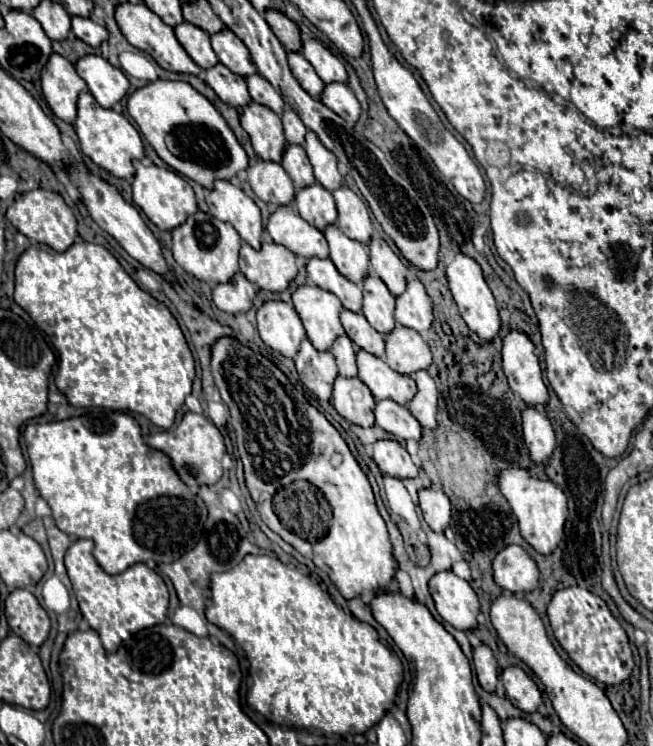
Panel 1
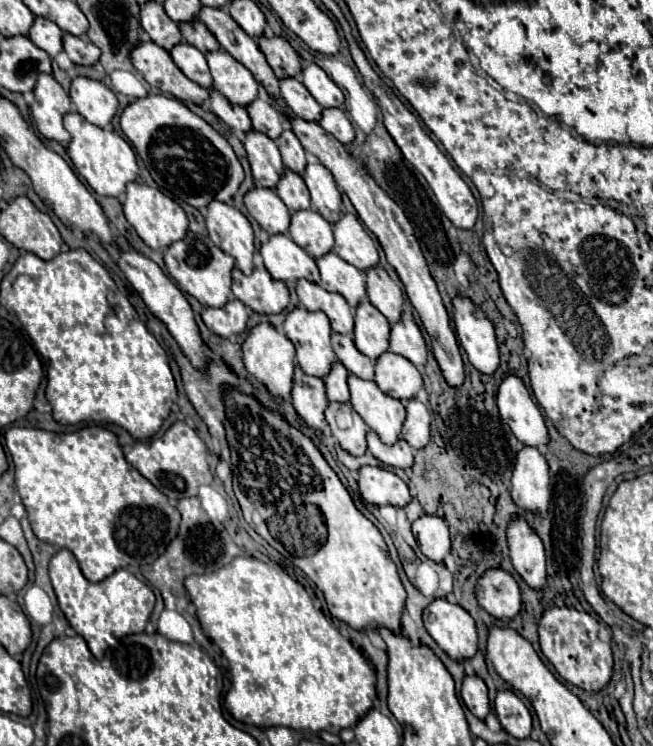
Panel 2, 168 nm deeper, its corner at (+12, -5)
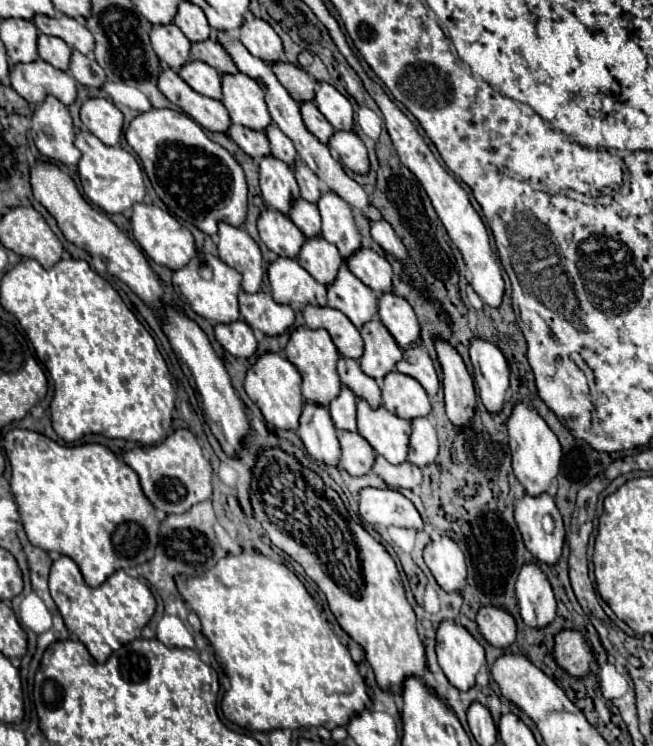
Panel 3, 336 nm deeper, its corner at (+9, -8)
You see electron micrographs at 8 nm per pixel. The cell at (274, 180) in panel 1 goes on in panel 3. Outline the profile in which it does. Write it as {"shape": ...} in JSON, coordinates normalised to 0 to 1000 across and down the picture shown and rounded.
{"shape":[[[415,276],[403,279],[394,295],[394,308],[400,322],[424,340],[424,343],[446,343],[452,346],[458,340],[458,332],[464,330],[464,311],[446,298],[443,290],[436,290],[427,282],[418,282]]]}

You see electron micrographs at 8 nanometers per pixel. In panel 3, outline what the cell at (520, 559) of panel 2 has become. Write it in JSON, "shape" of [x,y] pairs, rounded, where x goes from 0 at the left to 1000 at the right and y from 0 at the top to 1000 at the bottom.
{"shape":[[[804,753],[798,759],[789,791],[804,836],[828,842],[850,828],[853,810],[847,788],[822,753]]]}

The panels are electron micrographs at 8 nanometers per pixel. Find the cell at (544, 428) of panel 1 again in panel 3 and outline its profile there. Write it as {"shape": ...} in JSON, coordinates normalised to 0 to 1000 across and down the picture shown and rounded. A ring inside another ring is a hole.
{"shape":[[[801,660],[801,665],[789,676],[789,700],[801,716],[804,732],[819,743],[822,751],[838,756],[850,756],[856,751],[865,710],[859,689],[838,660],[825,665]],[[838,694],[847,697],[844,710],[835,708]]]}

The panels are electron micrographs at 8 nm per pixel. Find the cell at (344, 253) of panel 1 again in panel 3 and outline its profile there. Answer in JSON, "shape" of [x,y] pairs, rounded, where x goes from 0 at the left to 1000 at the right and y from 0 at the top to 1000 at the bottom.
{"shape":[[[528,354],[501,383],[504,410],[522,416],[547,440],[577,421],[577,394],[562,386]]]}

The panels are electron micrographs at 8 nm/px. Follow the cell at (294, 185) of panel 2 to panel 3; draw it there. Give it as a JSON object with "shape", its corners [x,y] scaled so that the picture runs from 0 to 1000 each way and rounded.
{"shape":[[[455,265],[443,282],[443,292],[455,300],[455,306],[467,316],[485,316],[492,314],[492,290],[485,282],[485,273],[470,271],[464,265]]]}

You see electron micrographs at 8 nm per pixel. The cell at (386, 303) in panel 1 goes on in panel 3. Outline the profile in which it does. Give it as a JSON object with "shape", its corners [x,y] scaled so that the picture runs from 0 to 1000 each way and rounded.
{"shape":[[[577,424],[553,437],[553,450],[559,456],[559,469],[550,480],[550,491],[556,499],[583,512],[587,504],[605,493],[608,483],[617,477],[617,469],[605,461],[605,453]]]}

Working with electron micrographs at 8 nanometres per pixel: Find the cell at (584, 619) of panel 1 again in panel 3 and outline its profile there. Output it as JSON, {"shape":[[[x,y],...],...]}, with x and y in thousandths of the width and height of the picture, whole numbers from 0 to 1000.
{"shape":[[[859,845],[847,855],[847,885],[877,909],[896,909],[905,901],[911,877],[896,850],[884,845]]]}

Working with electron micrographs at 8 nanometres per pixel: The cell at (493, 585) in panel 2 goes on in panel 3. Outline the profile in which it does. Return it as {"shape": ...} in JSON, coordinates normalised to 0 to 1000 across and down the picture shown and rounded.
{"shape":[[[740,810],[730,820],[730,836],[743,858],[761,869],[776,869],[789,858],[789,850],[792,850],[789,828],[770,812]]]}

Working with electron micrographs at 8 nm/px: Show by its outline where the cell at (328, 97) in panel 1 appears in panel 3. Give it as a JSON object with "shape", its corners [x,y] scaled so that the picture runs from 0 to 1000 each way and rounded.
{"shape":[[[516,174],[504,185],[504,196],[519,204],[522,217],[538,225],[547,233],[559,233],[565,228],[565,212],[559,193],[550,188],[550,182],[541,174]]]}

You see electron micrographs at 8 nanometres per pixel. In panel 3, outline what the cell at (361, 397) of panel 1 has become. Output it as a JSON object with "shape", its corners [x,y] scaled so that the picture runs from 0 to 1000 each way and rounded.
{"shape":[[[534,576],[516,579],[519,595],[522,595],[522,622],[538,638],[562,635],[574,617],[574,603],[568,595],[550,582]]]}

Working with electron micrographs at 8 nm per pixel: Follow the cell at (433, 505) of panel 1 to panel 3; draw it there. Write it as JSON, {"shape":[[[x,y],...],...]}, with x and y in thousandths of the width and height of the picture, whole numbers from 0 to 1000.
{"shape":[[[675,718],[669,724],[660,724],[651,732],[648,748],[675,788],[688,794],[706,791],[706,786],[712,783],[715,759],[709,740],[691,721]]]}

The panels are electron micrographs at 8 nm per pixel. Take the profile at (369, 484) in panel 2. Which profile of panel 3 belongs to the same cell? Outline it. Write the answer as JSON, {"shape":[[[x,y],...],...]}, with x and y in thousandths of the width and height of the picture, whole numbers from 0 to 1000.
{"shape":[[[556,654],[550,660],[550,689],[568,705],[648,708],[632,673],[602,654]]]}

